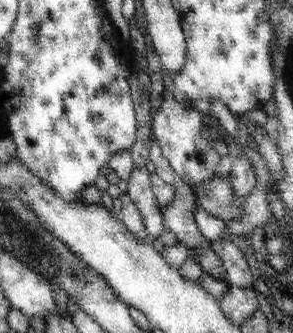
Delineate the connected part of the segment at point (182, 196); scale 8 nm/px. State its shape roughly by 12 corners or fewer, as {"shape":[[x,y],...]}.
{"shape":[[152,137],[149,160],[175,189],[162,211],[172,231],[207,275],[227,281],[224,264],[195,222],[194,190],[170,168]]}

